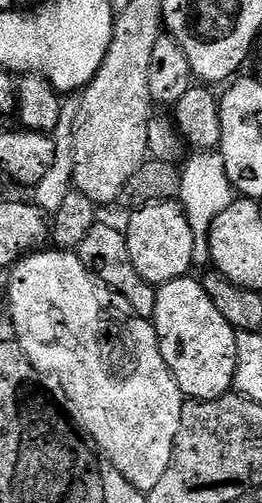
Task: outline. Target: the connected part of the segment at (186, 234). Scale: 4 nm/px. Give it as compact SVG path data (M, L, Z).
M163 200L160 204L147 204L129 216L132 217L128 220L126 235L130 262L134 262L134 270L138 270L146 282L159 286L193 271L194 232L190 230L190 222L179 203Z

